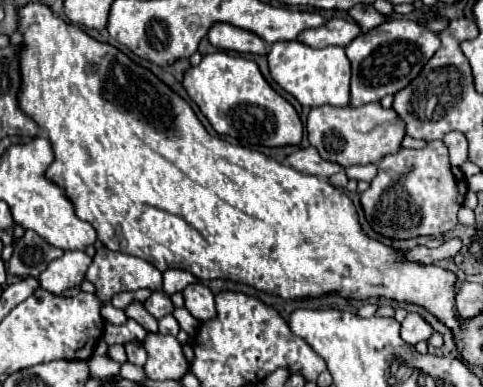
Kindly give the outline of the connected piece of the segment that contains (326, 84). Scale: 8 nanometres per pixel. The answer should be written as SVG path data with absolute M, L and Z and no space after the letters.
M291 41L291 43L273 43L269 51L269 71L273 81L291 93L301 105L307 107L321 107L333 105L343 107L349 103L349 77L351 67L343 47L323 47L313 49L305 43Z

